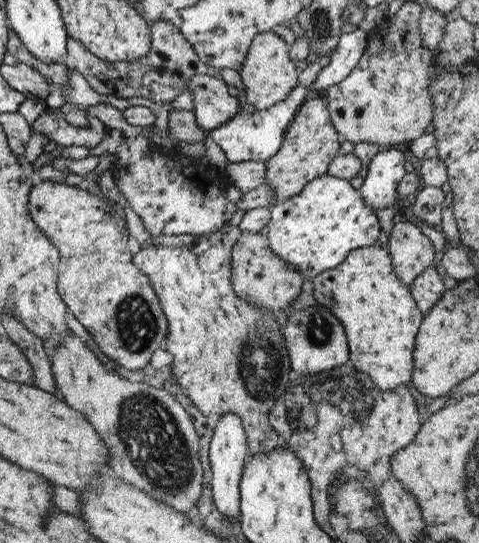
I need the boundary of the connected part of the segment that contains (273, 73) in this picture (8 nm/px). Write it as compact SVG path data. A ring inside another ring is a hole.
M272 31L257 34L254 37L238 73L242 85L245 86L243 92L245 101L257 110L265 110L285 99L296 86L295 65L287 56L287 48L281 37Z

